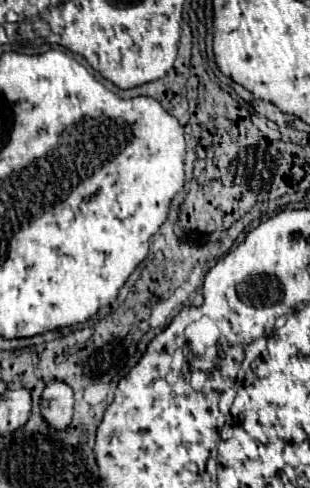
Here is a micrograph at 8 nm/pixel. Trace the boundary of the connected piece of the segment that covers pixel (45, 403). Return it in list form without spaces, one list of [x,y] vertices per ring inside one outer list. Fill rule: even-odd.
[[[63,380],[45,386],[41,396],[41,414],[53,428],[67,428],[73,416],[73,390]]]

